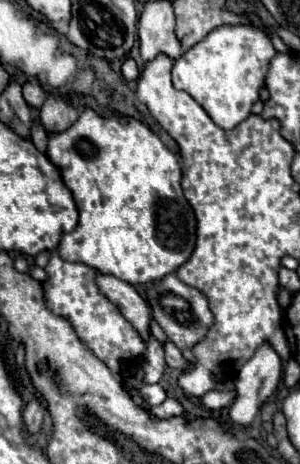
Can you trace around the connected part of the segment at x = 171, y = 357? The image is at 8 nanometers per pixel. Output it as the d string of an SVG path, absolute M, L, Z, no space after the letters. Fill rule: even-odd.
M166 340L162 344L162 348L164 348L164 354L166 354L166 364L170 368L174 368L174 370L184 370L186 368L186 360L182 358L182 352L174 346L174 342Z

